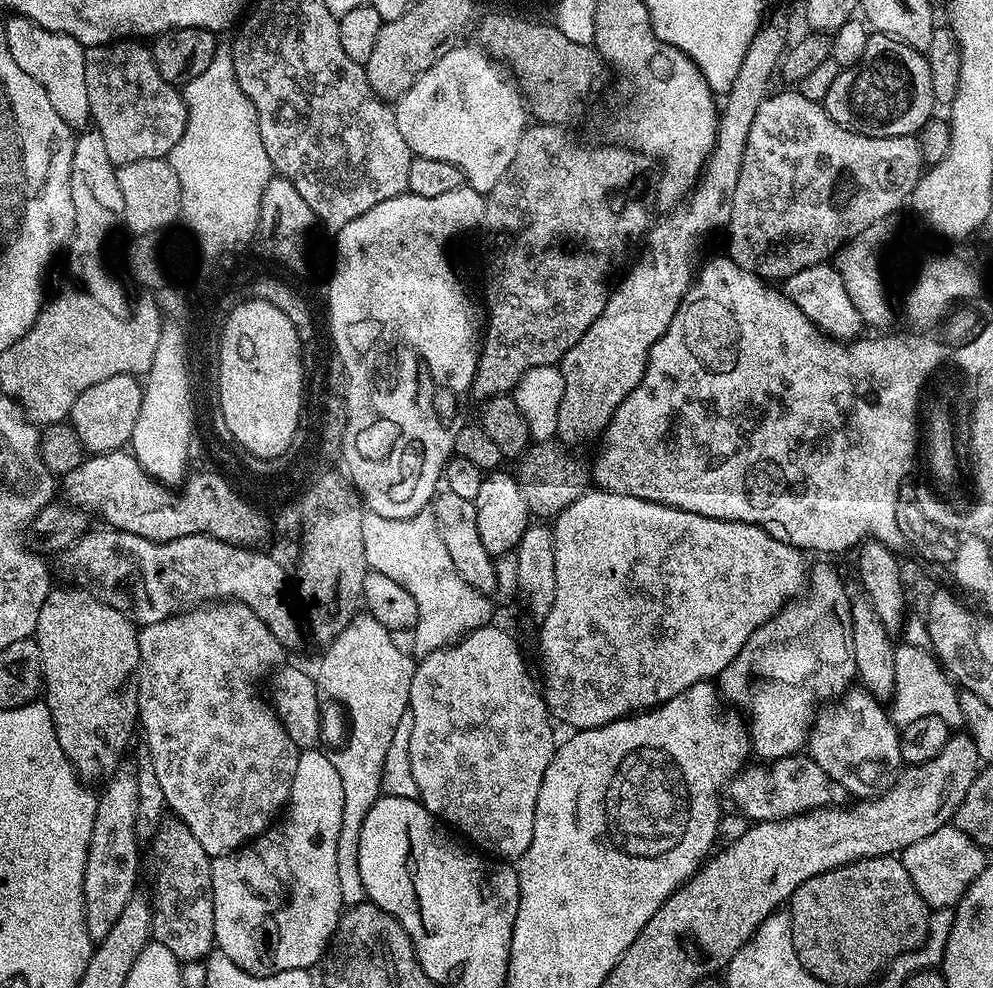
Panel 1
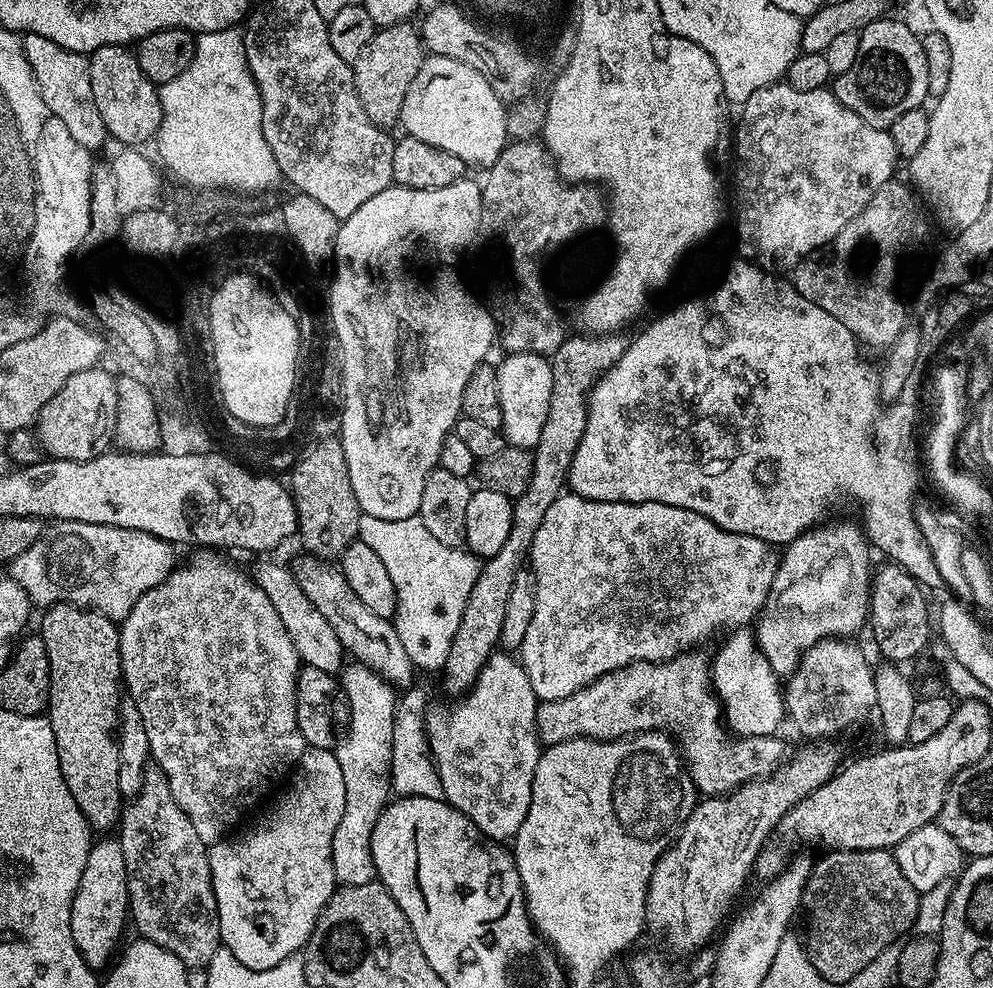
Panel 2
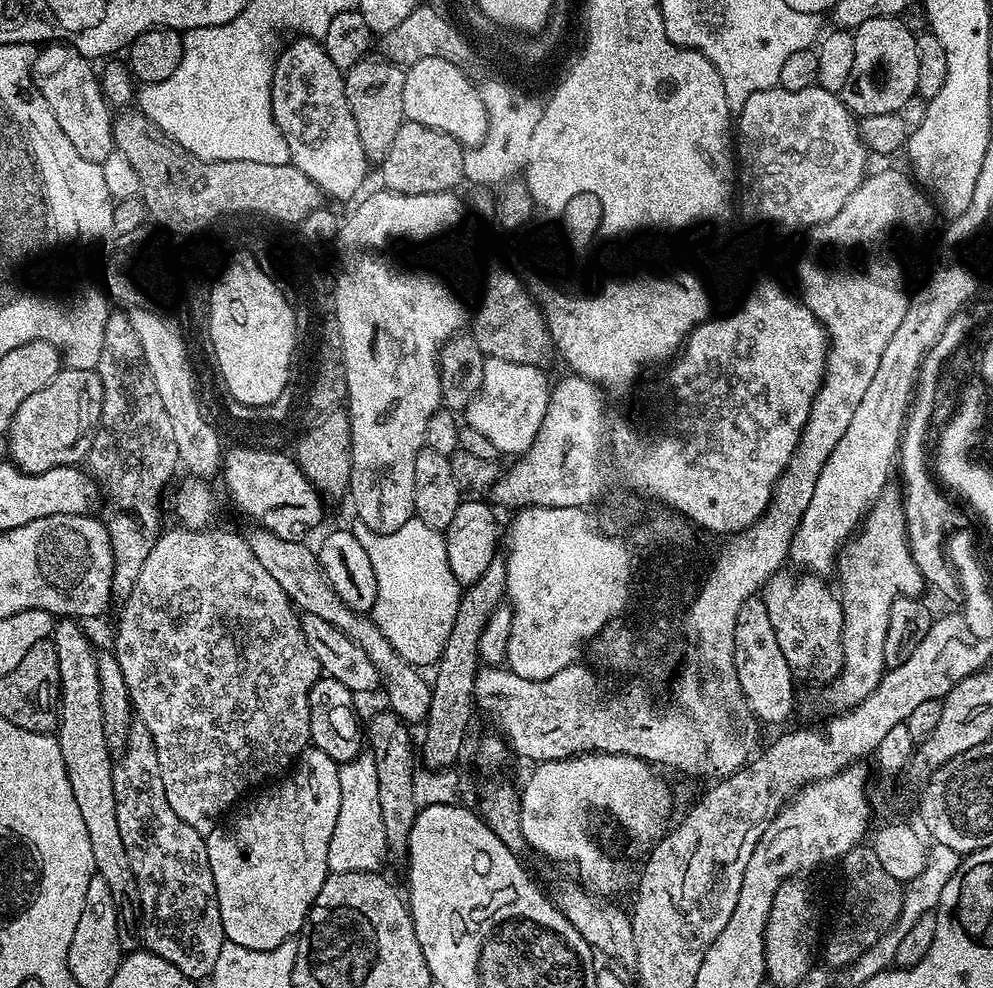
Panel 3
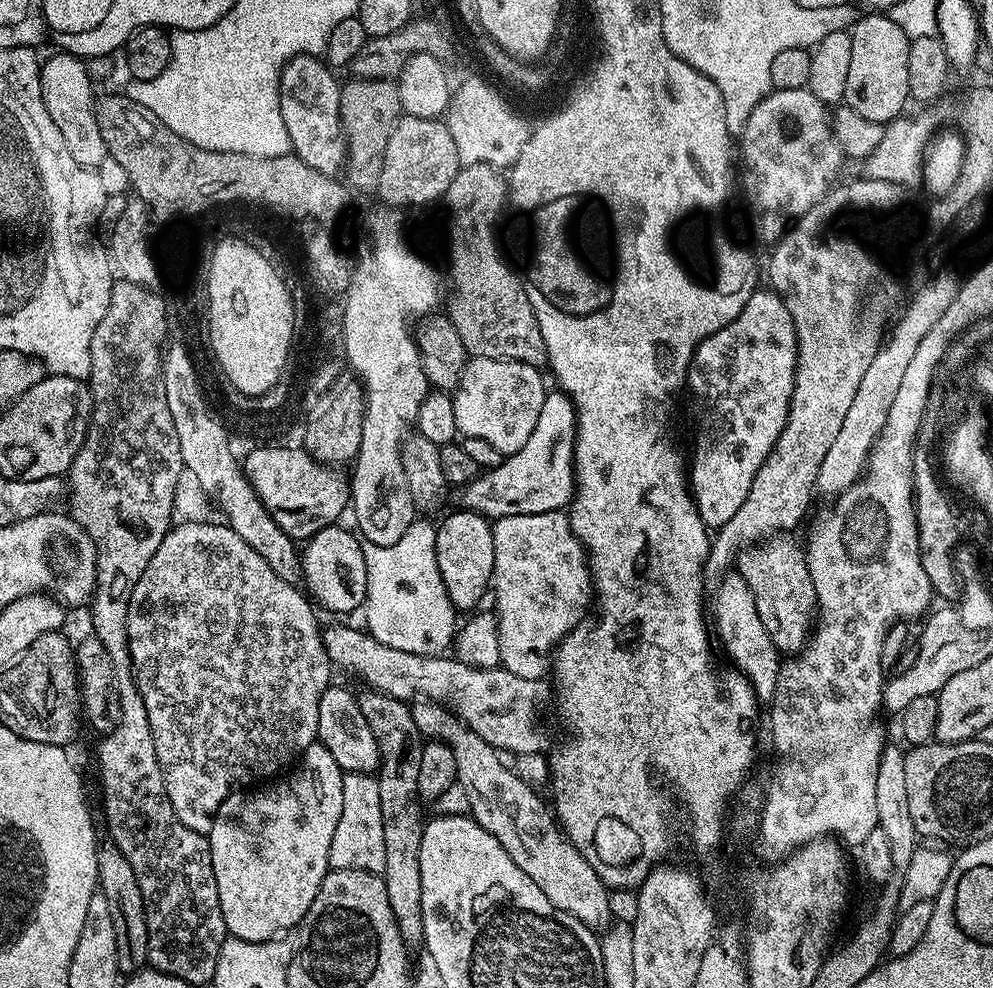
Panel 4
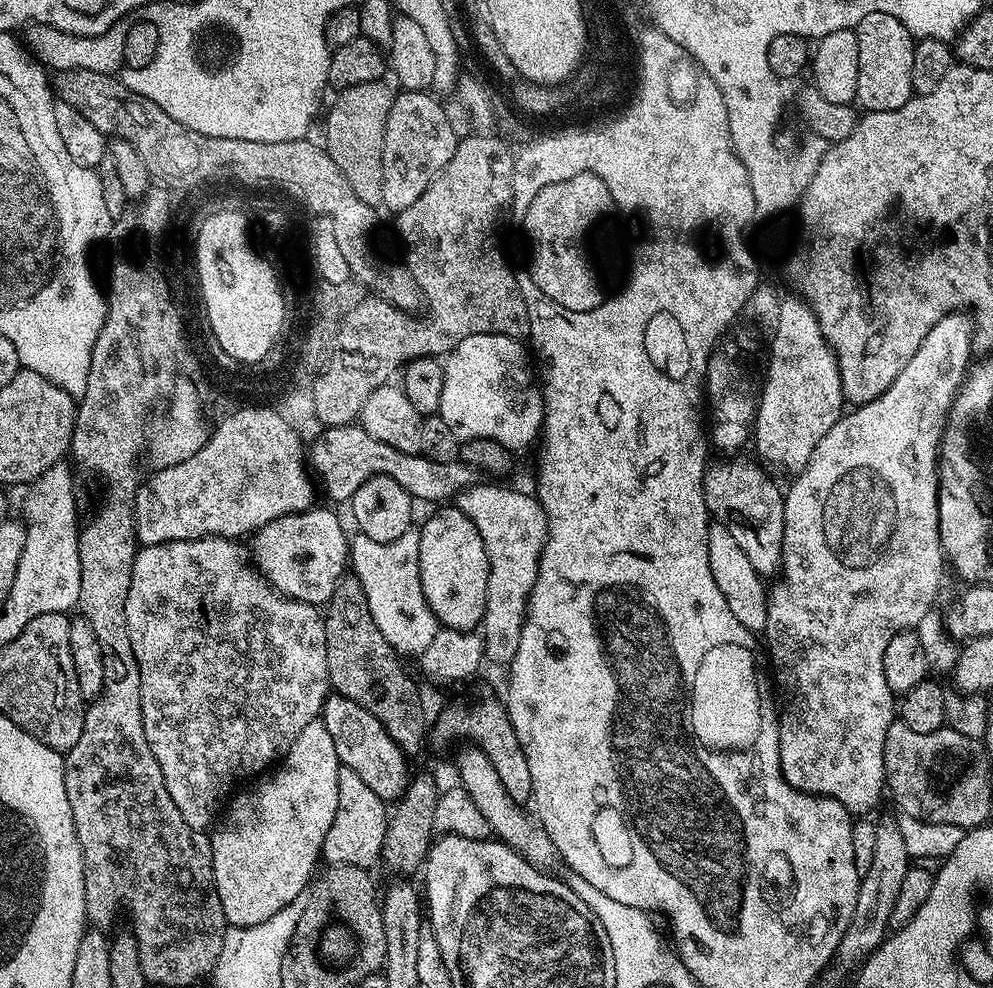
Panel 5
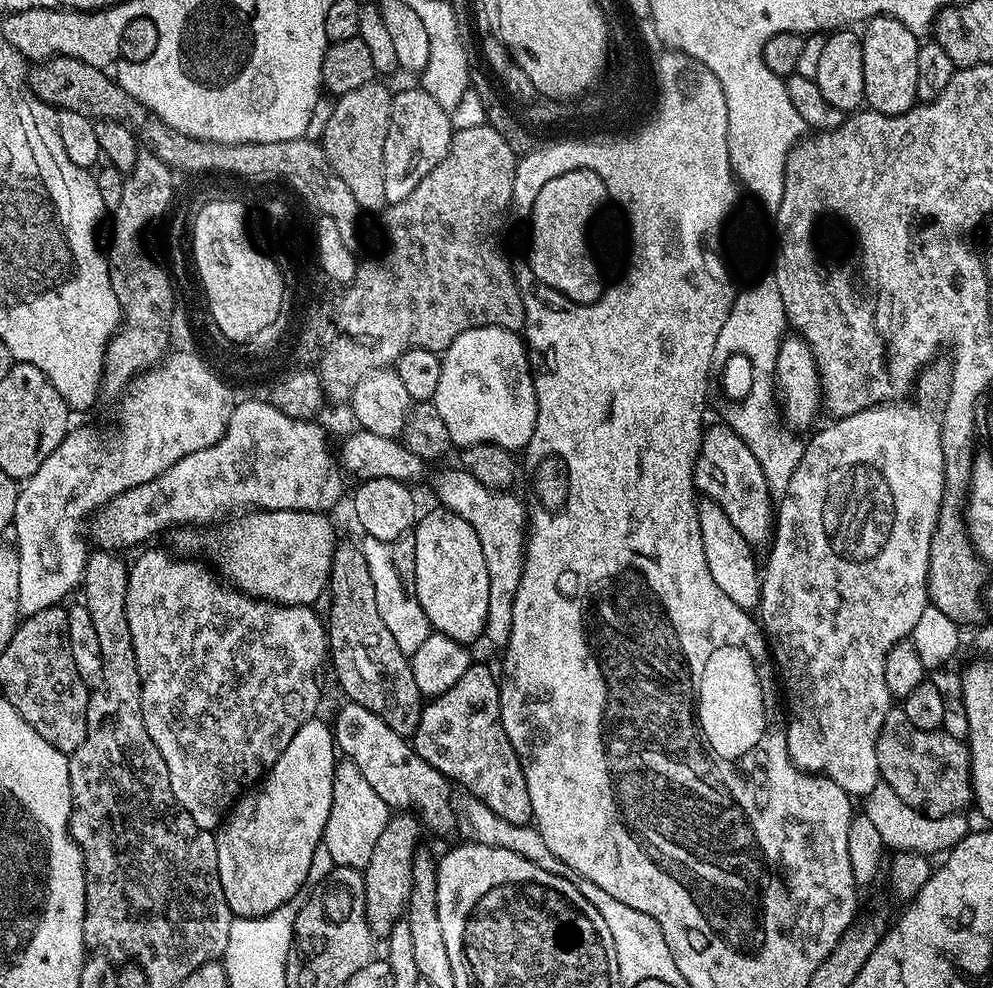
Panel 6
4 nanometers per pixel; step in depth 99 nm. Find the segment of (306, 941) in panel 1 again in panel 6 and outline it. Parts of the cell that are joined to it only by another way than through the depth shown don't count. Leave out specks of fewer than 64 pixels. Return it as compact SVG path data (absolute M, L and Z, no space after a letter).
M320 718L310 719L290 738L290 746L278 754L278 762L259 783L232 805L228 821L215 838L218 874L233 917L273 912L304 888L330 818L337 763L333 729Z

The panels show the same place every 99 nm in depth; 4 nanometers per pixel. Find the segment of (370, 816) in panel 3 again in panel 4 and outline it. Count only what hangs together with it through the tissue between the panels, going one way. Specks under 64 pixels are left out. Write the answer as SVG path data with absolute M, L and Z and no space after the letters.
M348 772L345 775L342 818L338 818L338 830L334 830L334 842L330 842L328 866L329 869L353 868L383 873L386 866L386 838L379 779L375 775L363 772Z

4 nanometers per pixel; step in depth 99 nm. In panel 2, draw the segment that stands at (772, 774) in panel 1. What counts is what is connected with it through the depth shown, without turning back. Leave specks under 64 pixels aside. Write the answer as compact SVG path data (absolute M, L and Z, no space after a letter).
M692 650L663 664L627 664L625 668L606 674L582 690L570 694L570 698L543 701L536 710L536 734L540 737L541 745L577 740L579 736L587 740L622 740L637 736L640 732L667 730L678 737L678 748L686 765L688 779L701 797L723 797L752 780L771 776L786 760L781 737L746 736L728 741L729 733L722 723L722 705L712 687L709 661L703 660L698 653Z

